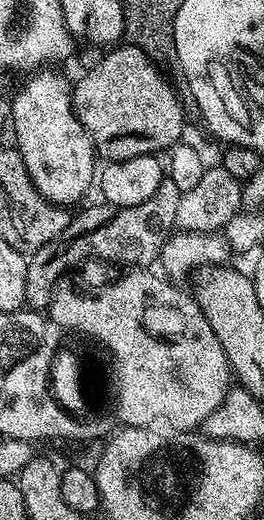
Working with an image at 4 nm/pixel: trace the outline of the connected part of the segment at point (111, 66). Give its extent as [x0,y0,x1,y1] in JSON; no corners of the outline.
[72,42,184,161]

